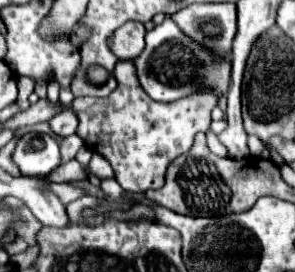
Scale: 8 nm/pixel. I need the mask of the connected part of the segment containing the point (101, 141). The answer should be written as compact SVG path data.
M120 60L114 68L118 88L108 98L76 98L72 108L78 112L78 136L92 152L104 156L116 174L116 182L132 194L162 188L164 174L176 156L188 152L198 132L210 130L210 112L218 104L214 96L190 96L174 104L154 102L138 84L132 60Z

